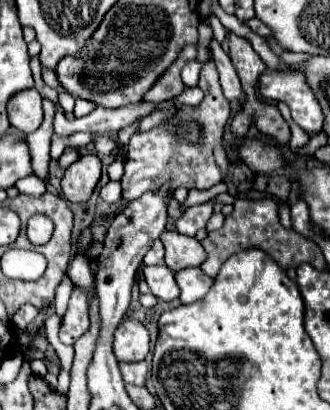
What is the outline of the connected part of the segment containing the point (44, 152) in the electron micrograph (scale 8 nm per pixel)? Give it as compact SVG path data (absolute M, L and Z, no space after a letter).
M43 99L43 103L47 103L47 119L33 135L27 135L27 137L31 137L29 141L31 141L33 173L45 181L49 177L49 161L51 161L49 143L51 143L51 135L53 135L53 103L49 99Z

